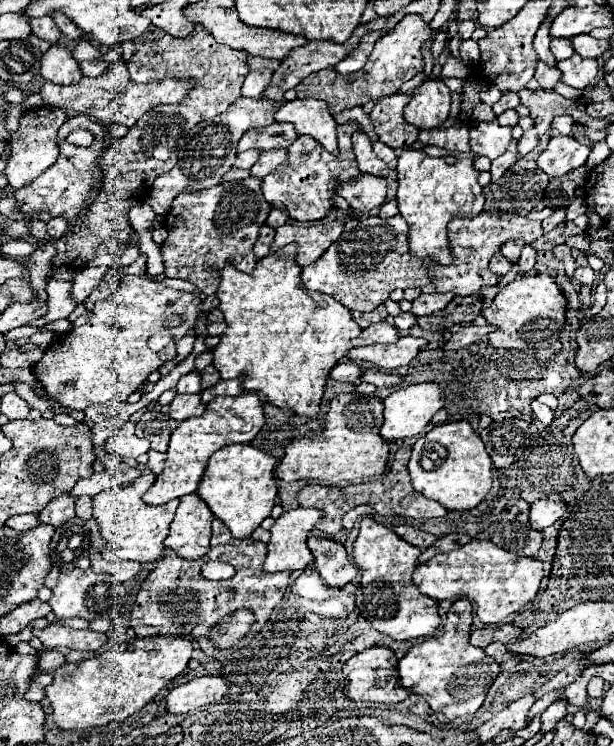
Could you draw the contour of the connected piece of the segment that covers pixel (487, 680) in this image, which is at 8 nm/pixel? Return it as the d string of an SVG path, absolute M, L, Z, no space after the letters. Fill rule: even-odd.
M468 599L456 601L448 611L446 625L436 631L436 635L428 637L422 643L416 643L398 663L400 685L422 695L438 721L442 725L454 721L462 715L472 715L484 703L484 697L500 673L500 665L490 659L484 649L470 645L470 625L472 613L462 603L470 603Z

